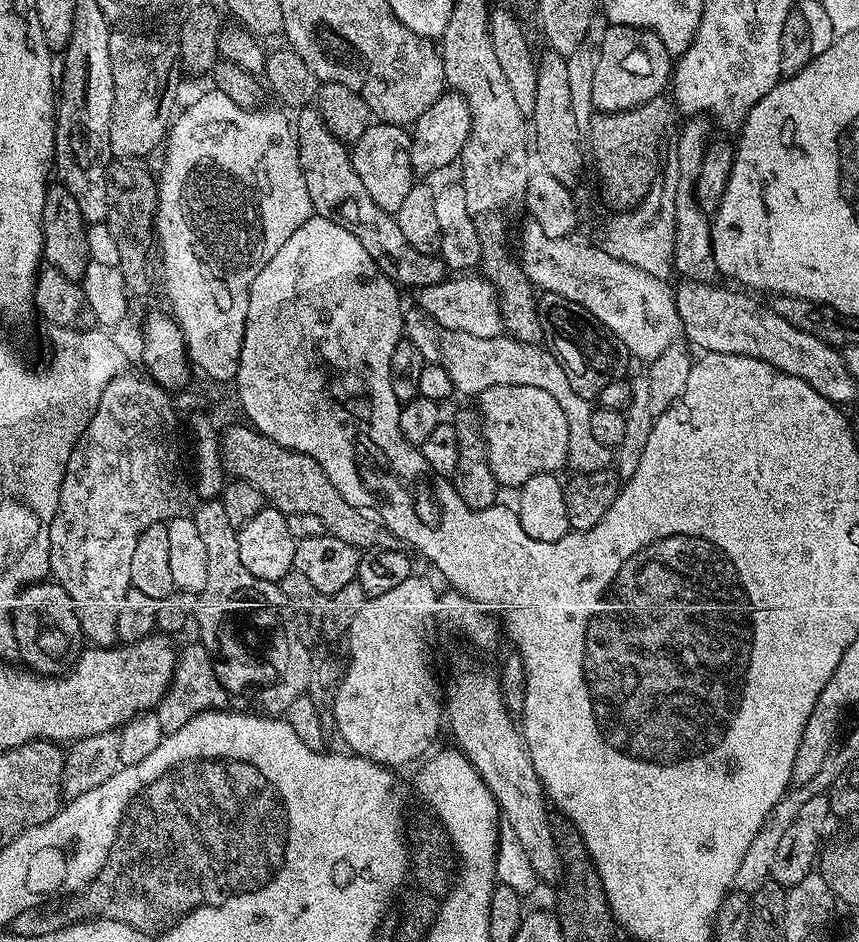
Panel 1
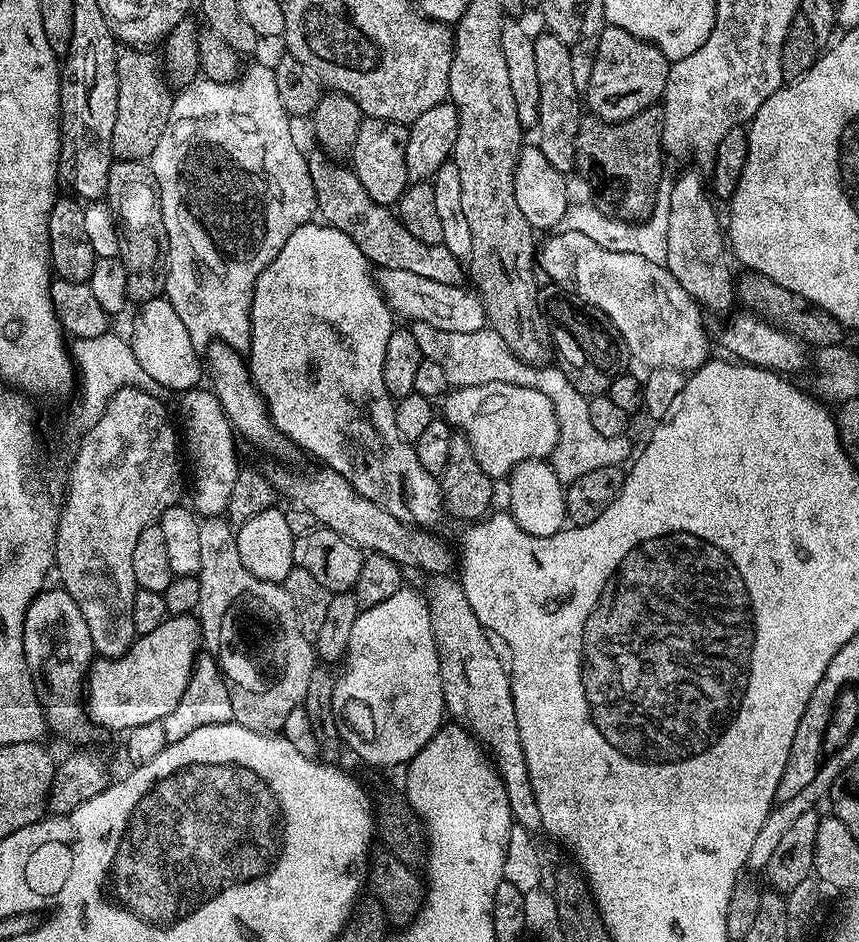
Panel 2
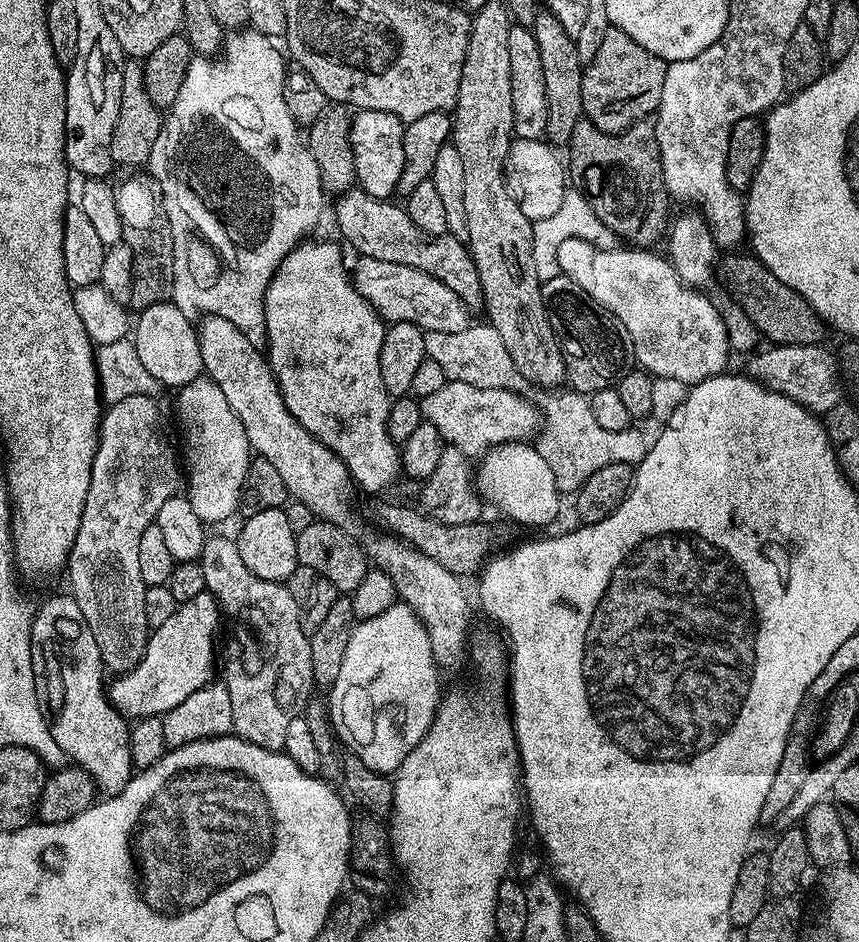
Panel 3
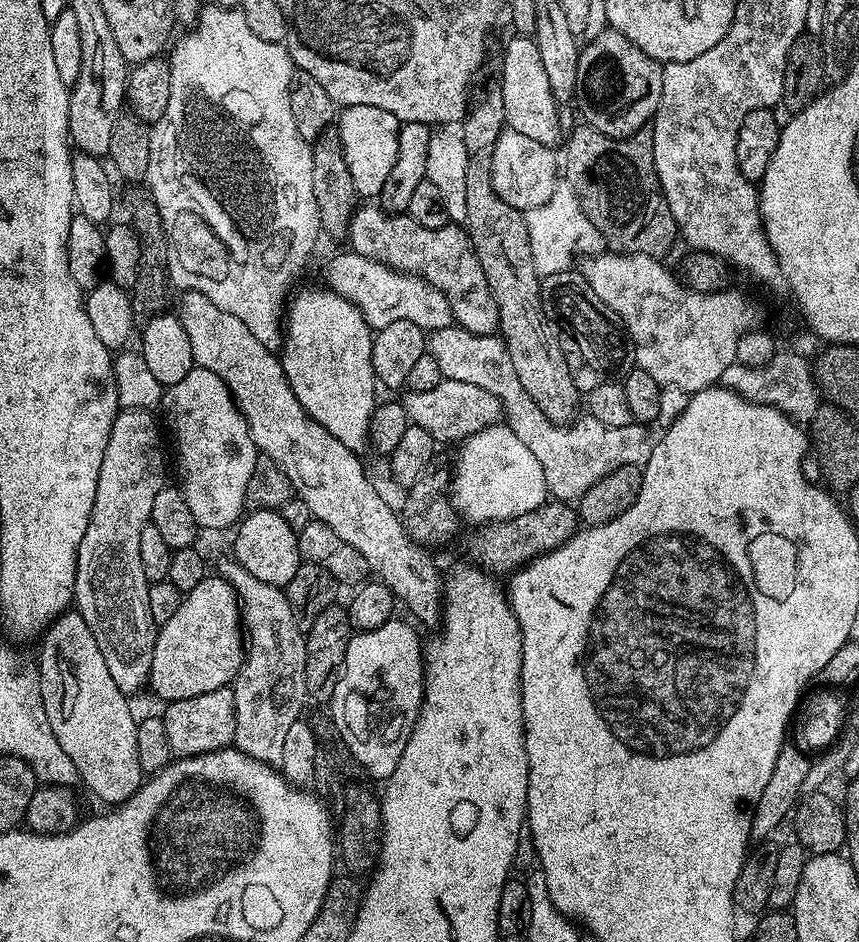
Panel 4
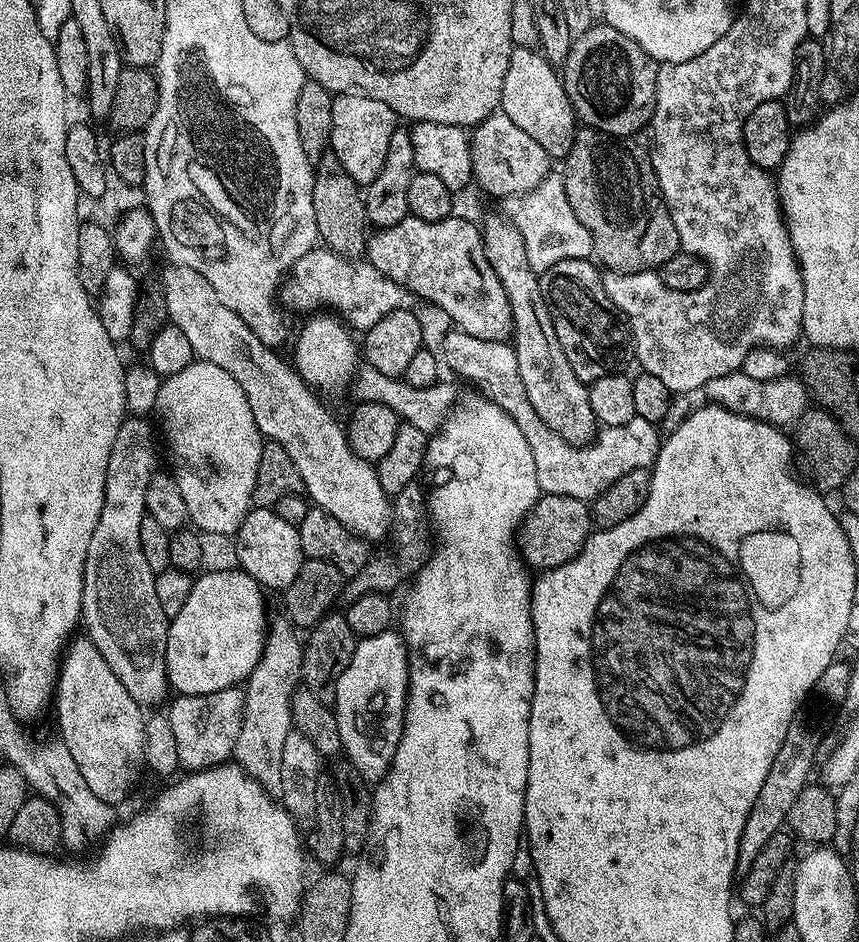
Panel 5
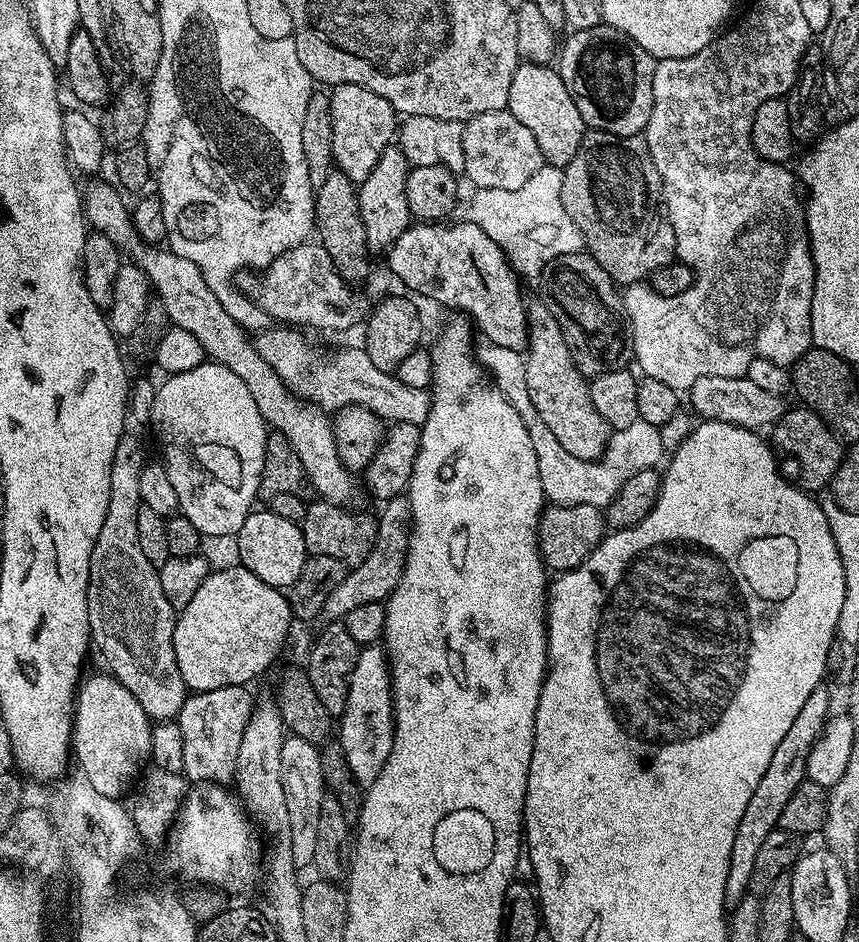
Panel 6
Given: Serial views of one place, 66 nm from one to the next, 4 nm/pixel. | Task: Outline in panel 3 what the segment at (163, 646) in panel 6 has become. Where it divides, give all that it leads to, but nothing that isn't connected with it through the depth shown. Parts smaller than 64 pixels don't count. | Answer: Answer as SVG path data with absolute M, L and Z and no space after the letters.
M133 394L122 398L118 402L108 404L106 411L103 413L100 421L100 441L96 447L96 453L92 459L92 477L90 478L90 490L86 494L86 502L82 510L82 522L78 526L78 534L74 538L74 546L68 555L66 565L66 577L68 576L68 584L70 595L76 600L78 607L82 610L82 618L86 618L86 622L90 626L90 634L94 634L94 642L98 642L98 650L100 657L104 663L105 669L109 673L119 674L129 672L136 667L138 661L142 658L142 654L148 645L148 637L150 635L150 627L146 618L146 611L143 603L146 599L146 586L142 582L142 573L138 570L138 541L142 538L142 530L146 530L146 526L156 523L156 515L158 509L162 506L162 502L166 502L166 498L177 495L179 486L182 484L182 468L176 465L176 456L178 460L178 452L172 449L172 444L168 441L168 436L164 433L164 420L160 417L160 408L148 396L139 396Z

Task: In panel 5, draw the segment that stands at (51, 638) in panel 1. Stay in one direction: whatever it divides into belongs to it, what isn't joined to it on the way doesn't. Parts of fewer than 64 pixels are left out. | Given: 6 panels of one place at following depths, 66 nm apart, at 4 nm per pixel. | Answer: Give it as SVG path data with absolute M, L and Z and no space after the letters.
M80 634L68 641L62 659L58 664L56 691L54 693L54 712L56 708L56 724L60 727L59 739L70 750L74 762L78 762L78 770L82 770L82 778L86 778L86 786L98 794L102 802L119 806L128 796L128 791L140 780L140 771L145 771L144 763L144 722L146 712L134 698L130 698L130 690L118 682L118 674L106 666L106 658L94 646L87 635Z

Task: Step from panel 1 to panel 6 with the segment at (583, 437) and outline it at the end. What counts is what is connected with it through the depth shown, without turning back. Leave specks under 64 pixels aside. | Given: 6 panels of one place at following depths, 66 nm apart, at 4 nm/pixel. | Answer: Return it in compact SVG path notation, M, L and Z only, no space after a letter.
M487 342L481 343L481 345L481 348L480 345L478 348L479 363L484 365L488 375L502 390L502 394L506 394L506 398L512 403L514 410L518 410L518 414L530 434L530 442L534 442L534 454L538 458L538 476L542 478L544 499L549 505L582 506L585 504L601 510L607 509L608 503L616 497L618 490L622 490L622 486L626 486L626 482L630 482L630 478L634 478L634 474L638 474L638 470L656 468L659 465L659 460L662 459L661 461L663 461L665 459L666 451L662 446L660 429L642 419L636 420L625 428L615 429L609 435L606 450L598 460L574 458L574 454L567 452L562 447L562 442L558 442L558 438L554 438L550 426L546 426L546 422L542 422L542 414L538 414L538 410L534 410L534 402L530 402L530 390L526 386L526 378L524 377L526 374L524 356L514 350L506 350L506 346L498 346Z

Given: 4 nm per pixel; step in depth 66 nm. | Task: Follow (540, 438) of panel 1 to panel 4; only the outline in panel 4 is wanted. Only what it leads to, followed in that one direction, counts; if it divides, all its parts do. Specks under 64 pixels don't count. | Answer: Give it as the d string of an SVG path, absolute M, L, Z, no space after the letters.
M442 379L438 386L434 386L434 390L408 392L405 397L402 403L409 421L422 426L422 430L433 436L440 446L463 442L483 428L497 423L502 416L498 398L494 398L490 390L482 390L482 386L473 386L470 382Z

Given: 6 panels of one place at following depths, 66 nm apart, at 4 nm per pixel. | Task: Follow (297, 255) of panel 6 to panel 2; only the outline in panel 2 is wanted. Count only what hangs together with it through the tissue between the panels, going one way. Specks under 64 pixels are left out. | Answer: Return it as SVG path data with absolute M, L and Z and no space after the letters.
M381 268L375 273L375 278L384 301L397 317L405 316L405 321L427 322L430 326L438 326L438 330L458 334L470 334L486 327L484 304L471 287L434 282L434 278L422 278L422 274L397 268Z

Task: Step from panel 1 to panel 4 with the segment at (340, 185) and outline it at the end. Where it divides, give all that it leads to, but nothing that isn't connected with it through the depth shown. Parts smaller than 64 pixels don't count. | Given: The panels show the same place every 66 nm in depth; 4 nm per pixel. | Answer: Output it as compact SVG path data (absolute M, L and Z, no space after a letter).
M375 203L365 204L368 204L365 208L363 205L353 212L352 221L348 227L346 240L347 243L352 243L349 244L351 251L362 254L374 262L382 262L399 272L422 278L430 286L434 286L434 290L438 290L444 295L446 302L450 302L453 321L459 327L470 330L470 334L490 336L499 329L500 319L496 299L486 282L486 274L478 262L476 251L472 249L472 239L459 223L449 222L440 228L427 228L418 226L418 222L414 222L406 214L389 214Z

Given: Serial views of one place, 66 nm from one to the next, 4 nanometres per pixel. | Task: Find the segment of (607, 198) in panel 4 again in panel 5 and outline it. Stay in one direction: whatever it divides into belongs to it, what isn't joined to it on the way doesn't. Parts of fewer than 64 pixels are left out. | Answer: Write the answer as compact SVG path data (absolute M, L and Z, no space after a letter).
M584 126L577 131L574 146L563 161L562 175L566 198L570 198L570 210L574 210L574 218L578 218L578 222L590 230L595 259L609 272L655 269L672 257L677 243L676 228L672 225L672 215L668 213L668 206L660 194L649 145L635 144L634 141L632 138L607 136L597 128Z

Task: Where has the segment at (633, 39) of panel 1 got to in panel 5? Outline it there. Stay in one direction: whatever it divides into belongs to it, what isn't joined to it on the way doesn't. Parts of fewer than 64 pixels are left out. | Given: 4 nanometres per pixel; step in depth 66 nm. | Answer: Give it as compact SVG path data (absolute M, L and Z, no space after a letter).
M596 22L590 30L586 30L586 34L573 39L570 54L562 66L562 79L572 109L587 127L597 128L607 136L628 138L652 119L652 112L656 108L657 67L657 61L652 60L650 54L638 46L638 42L626 38L626 34L614 30L609 24Z

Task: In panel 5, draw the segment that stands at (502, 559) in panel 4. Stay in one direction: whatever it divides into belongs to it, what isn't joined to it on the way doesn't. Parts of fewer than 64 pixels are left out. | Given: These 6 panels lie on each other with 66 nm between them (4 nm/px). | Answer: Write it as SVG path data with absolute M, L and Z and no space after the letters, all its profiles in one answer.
M544 494L524 515L524 520L520 523L518 551L529 569L557 568L578 555L593 531L592 510L585 501Z

